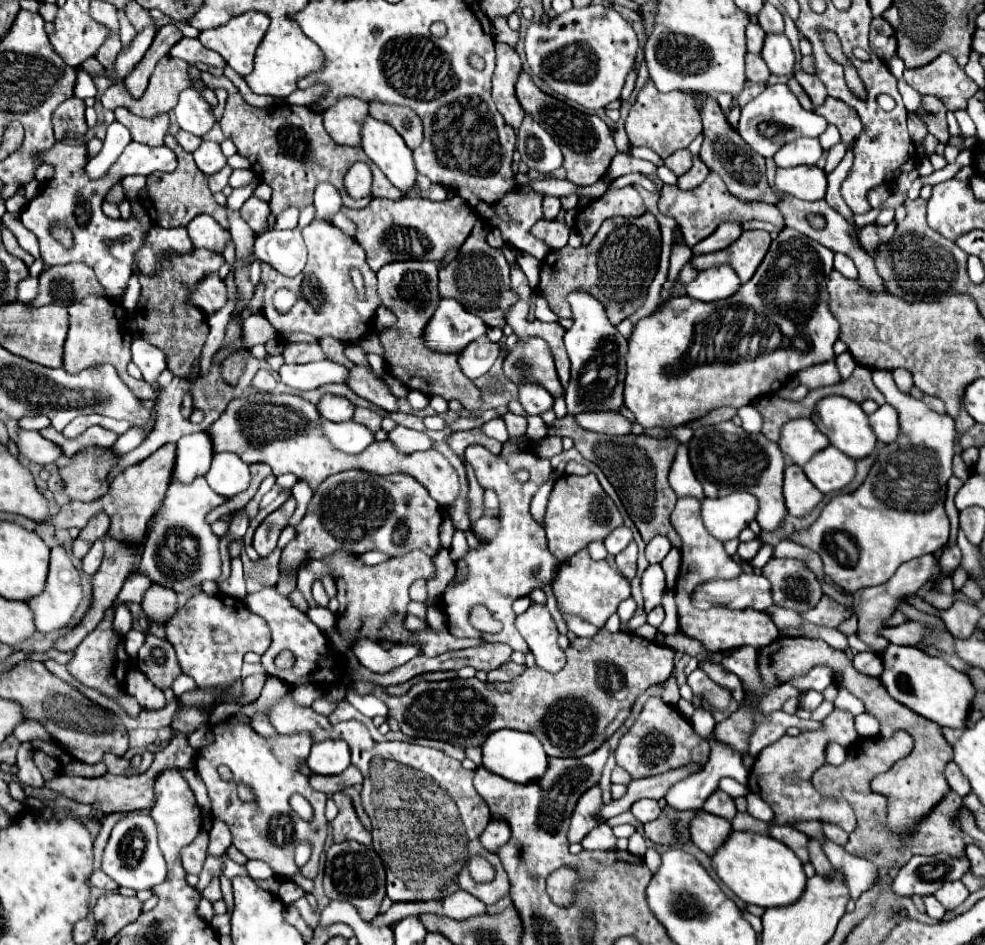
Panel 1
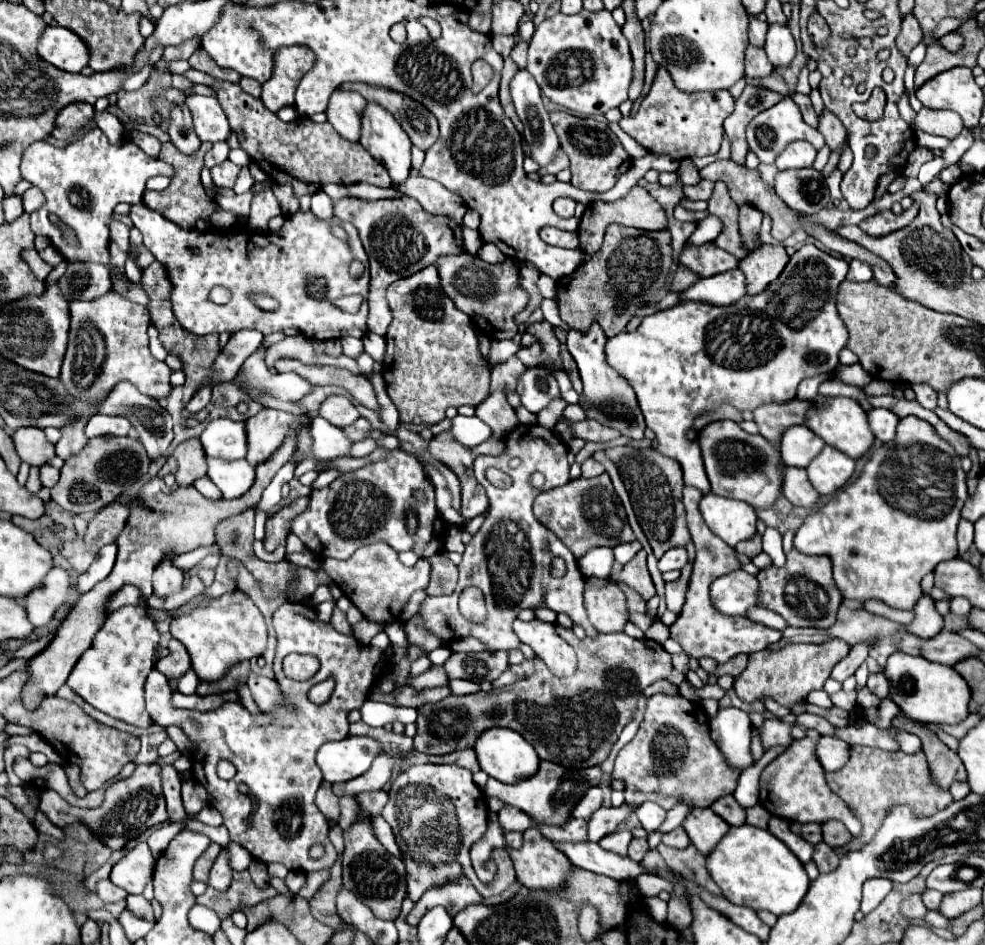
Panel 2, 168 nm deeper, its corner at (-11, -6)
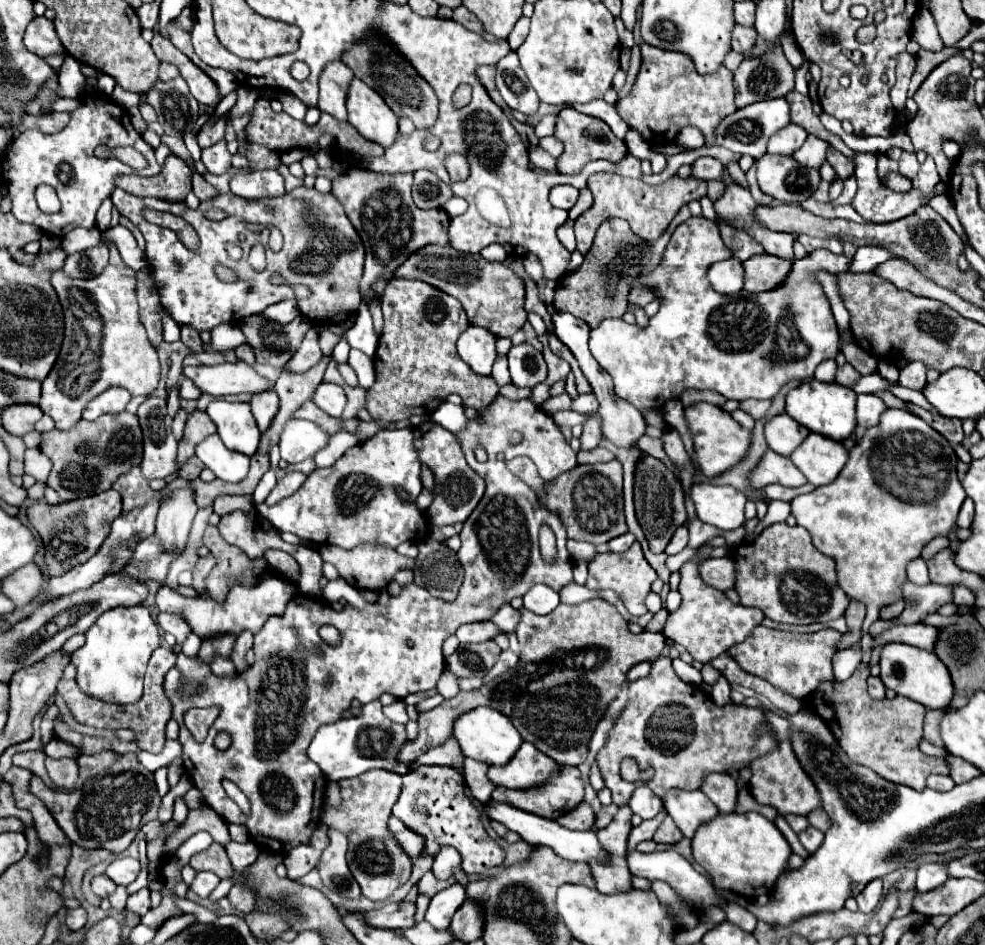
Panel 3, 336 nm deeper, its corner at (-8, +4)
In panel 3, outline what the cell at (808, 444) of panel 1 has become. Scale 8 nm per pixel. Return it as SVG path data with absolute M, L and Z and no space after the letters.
M787 413L777 415L765 423L765 439L769 449L785 457L789 457L807 439L809 433L811 431L807 427L799 425Z

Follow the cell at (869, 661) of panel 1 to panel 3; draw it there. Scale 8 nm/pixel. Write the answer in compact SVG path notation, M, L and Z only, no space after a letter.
M869 675L867 685L869 685L869 695L871 695L873 699L883 699L883 697L885 697L885 685L883 685L883 681L881 681L879 677L871 677L871 675Z

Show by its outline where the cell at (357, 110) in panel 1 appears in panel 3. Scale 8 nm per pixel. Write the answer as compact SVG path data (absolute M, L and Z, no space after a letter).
M343 61L329 63L319 79L319 109L333 115L337 121L347 121L347 91L353 73Z

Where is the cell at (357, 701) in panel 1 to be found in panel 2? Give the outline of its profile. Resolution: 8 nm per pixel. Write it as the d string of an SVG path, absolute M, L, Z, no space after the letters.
M366 701L360 711L362 711L362 721L372 727L384 727L386 723L394 723L394 721L402 721L406 725L406 723L414 723L418 717L418 709L404 709L378 701Z

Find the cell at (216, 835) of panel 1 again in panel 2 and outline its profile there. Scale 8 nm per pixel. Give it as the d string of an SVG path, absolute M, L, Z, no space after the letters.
M222 849L220 857L216 859L216 863L214 863L212 871L210 871L208 887L212 887L212 889L216 889L216 891L222 893L222 891L228 891L230 883L232 883L232 869L230 869L230 865L228 865L228 855L226 855L226 851Z

